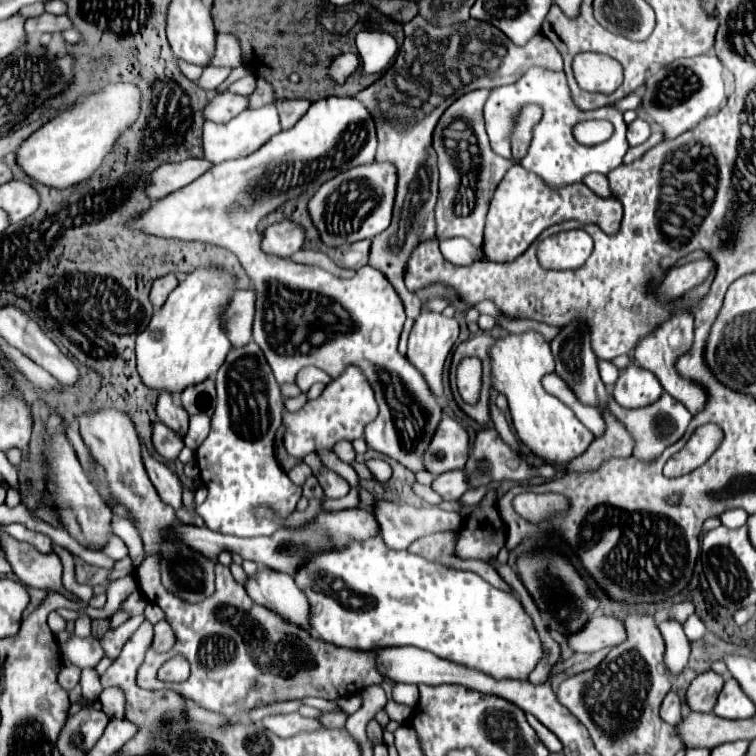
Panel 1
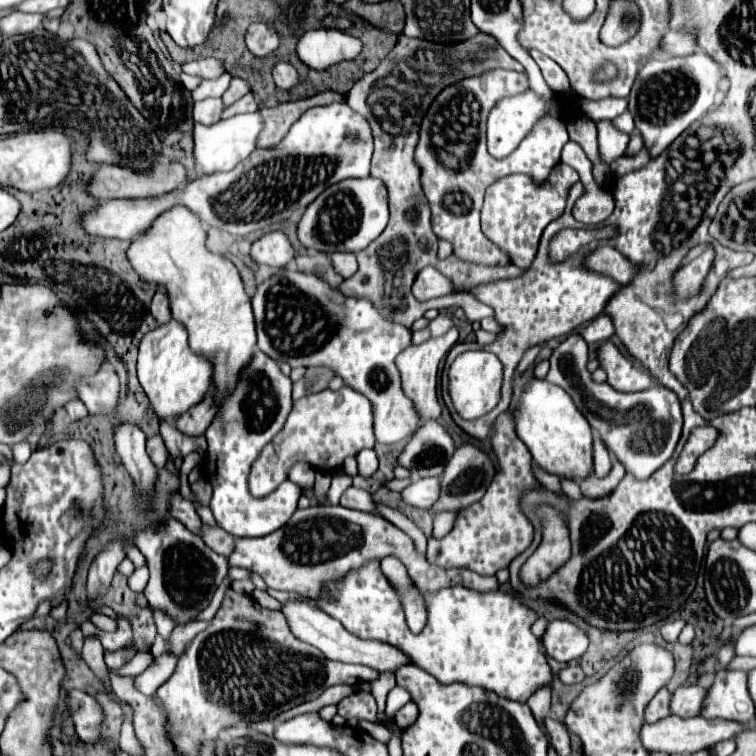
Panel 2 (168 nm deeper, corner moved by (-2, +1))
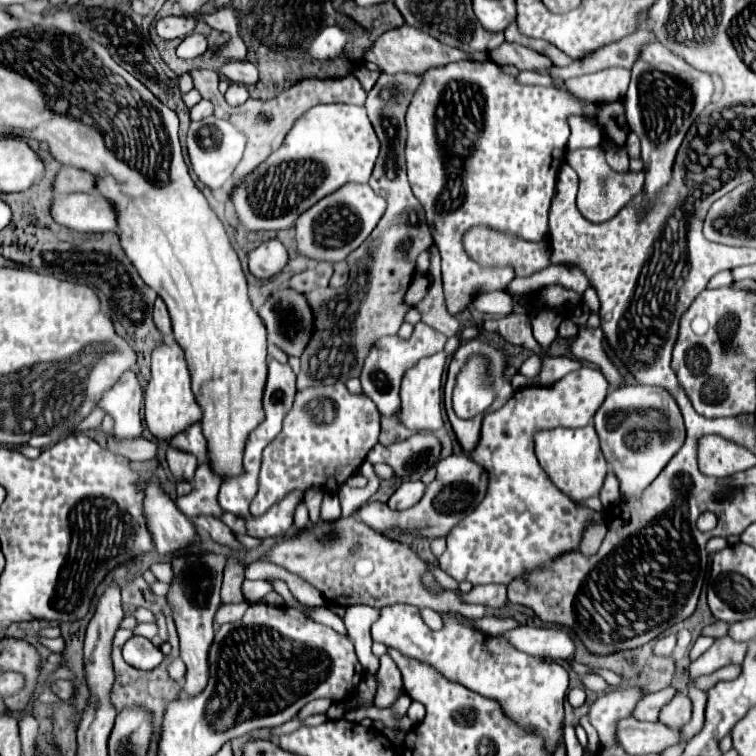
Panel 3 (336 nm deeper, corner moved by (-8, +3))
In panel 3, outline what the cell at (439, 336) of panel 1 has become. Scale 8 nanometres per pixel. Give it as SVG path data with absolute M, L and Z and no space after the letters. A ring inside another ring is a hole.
M435 353L433 357L425 357L409 369L401 383L401 407L399 407L399 423L411 431L437 431L443 427L443 411L441 411L441 375L445 369L445 353Z

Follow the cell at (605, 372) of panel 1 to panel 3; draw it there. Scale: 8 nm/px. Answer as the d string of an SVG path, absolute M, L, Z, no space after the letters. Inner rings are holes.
M581 367L577 371L567 373L557 383L549 387L541 385L529 385L515 391L515 395L493 413L487 413L481 427L481 437L475 447L475 451L469 455L475 463L479 463L489 477L489 487L485 499L475 507L473 513L469 513L451 533L447 535L447 549L439 557L439 567L453 577L455 581L469 581L473 585L509 585L513 579L523 577L531 573L533 569L545 567L547 563L555 561L557 557L571 553L579 549L583 531L595 521L599 525L605 525L605 513L593 511L585 505L573 503L567 495L563 495L549 479L545 479L545 471L541 469L533 445L535 435L543 429L555 429L555 427L585 427L597 413L599 405L605 401L605 395L609 391L609 383L605 375L599 369Z

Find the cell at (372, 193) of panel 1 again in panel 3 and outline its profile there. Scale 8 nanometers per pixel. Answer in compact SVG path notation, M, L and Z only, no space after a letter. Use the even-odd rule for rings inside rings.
M357 183L343 185L335 193L323 197L295 221L297 251L307 259L315 261L329 261L329 263L343 261L371 235L385 207L387 203L383 203L383 199L369 185Z

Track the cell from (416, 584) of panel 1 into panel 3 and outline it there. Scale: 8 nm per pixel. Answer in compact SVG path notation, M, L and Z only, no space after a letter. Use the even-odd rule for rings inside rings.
M389 605L383 607L379 621L373 623L371 635L373 641L379 641L387 647L399 649L407 657L415 657L423 663L437 667L445 677L459 681L467 689L495 699L505 717L525 729L533 729L545 743L549 755L555 753L559 739L563 737L563 701L569 685L567 669L559 663L547 663L539 657L531 657L527 653L519 653L503 641L503 637L495 639L477 629L461 625L457 619L443 615L445 629L431 631L423 619L419 609L411 605Z

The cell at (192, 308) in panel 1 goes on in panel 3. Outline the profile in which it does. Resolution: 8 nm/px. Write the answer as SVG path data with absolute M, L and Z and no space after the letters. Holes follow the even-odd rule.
M161 343L151 357L151 381L145 389L145 425L155 439L171 441L177 433L183 433L193 423L201 421L201 409L191 391L191 377L185 365L183 349L177 343Z

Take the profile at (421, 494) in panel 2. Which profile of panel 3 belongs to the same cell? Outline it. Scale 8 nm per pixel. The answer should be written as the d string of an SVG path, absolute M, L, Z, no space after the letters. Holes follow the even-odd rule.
M405 481L389 497L387 505L391 509L407 509L407 507L415 505L415 501L419 501L419 497L423 497L423 489L425 489L425 485L421 481Z

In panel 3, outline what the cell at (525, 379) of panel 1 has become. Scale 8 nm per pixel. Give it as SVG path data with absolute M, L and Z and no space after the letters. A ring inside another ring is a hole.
M587 425L581 429L559 427L559 429L537 433L535 453L551 483L557 485L557 489L561 489L563 493L567 493L571 501L581 503L581 501L587 501L589 497L599 495L605 475L609 471L609 465L605 465L605 457L599 449L599 439L593 425Z

